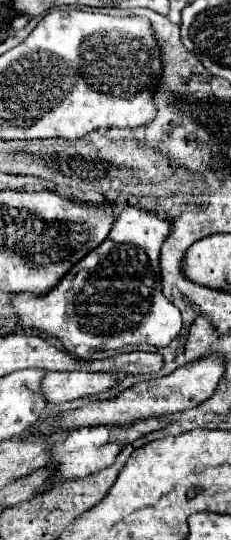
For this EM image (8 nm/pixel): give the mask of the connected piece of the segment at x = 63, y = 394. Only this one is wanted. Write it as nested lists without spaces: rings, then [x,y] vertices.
[[[47,372],[45,398],[49,404],[63,404],[107,392],[117,384],[115,372]]]

